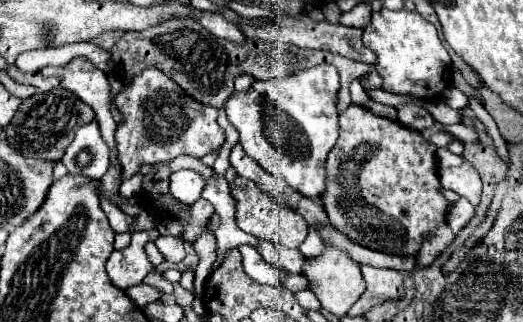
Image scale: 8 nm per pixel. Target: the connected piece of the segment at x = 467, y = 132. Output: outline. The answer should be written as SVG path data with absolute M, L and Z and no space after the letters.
M452 125L452 127L446 127L452 135L456 135L462 143L478 143L480 141L480 135L474 127L466 127L466 125Z

